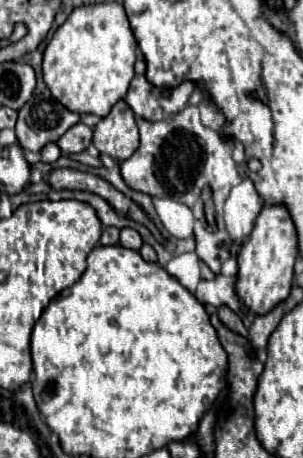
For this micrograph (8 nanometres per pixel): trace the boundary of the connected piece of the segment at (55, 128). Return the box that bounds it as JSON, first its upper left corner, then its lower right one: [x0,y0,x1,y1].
[16,94,80,152]

